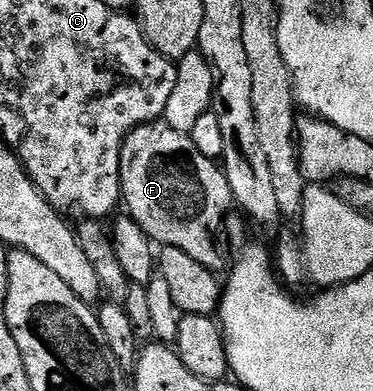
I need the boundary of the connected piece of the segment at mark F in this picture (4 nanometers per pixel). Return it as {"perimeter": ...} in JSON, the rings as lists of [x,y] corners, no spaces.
{"perimeter":[[[165,121],[145,123],[134,127],[126,135],[120,153],[120,177],[122,178],[122,203],[130,218],[137,221],[140,229],[148,233],[155,244],[181,249],[188,257],[200,261],[210,271],[222,273],[227,270],[226,243],[222,240],[222,226],[226,214],[232,211],[232,200],[226,174],[215,160],[204,157],[189,135],[172,129]]]}

